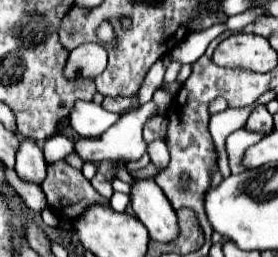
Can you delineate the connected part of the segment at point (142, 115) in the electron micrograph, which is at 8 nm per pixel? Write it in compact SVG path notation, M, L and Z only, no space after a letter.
M149 101L128 114L122 114L122 118L108 128L100 138L80 138L76 142L74 152L84 162L134 162L140 160L148 144L142 138L144 124L152 116L156 115L156 106Z

